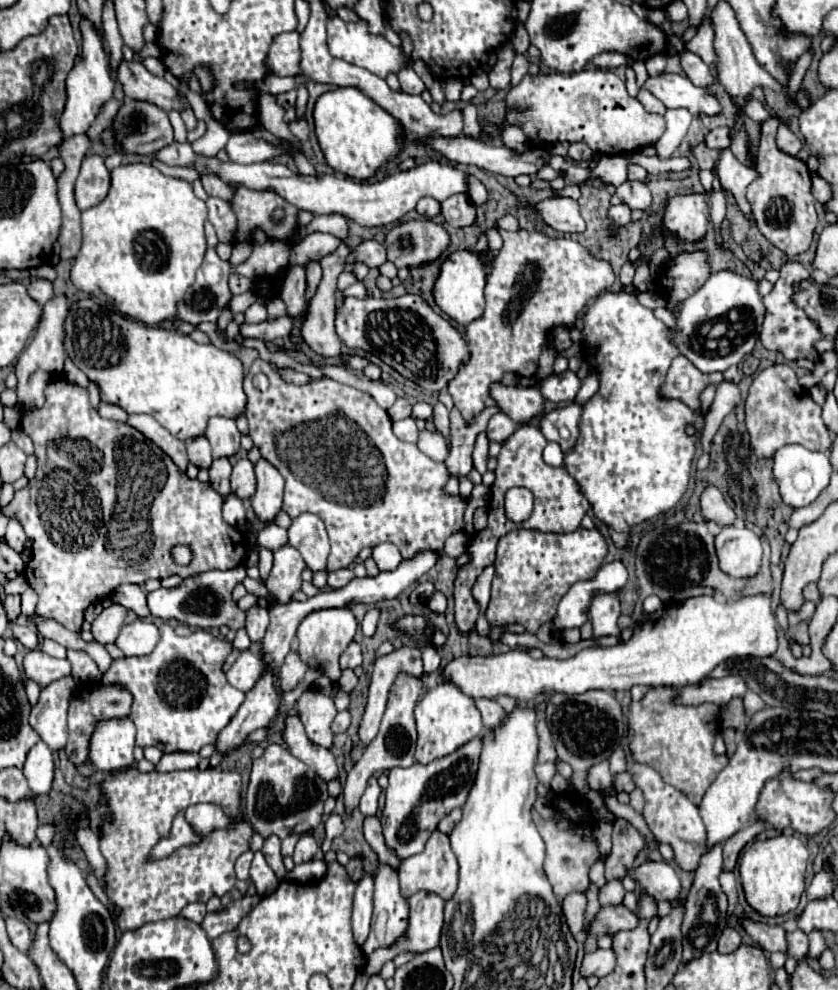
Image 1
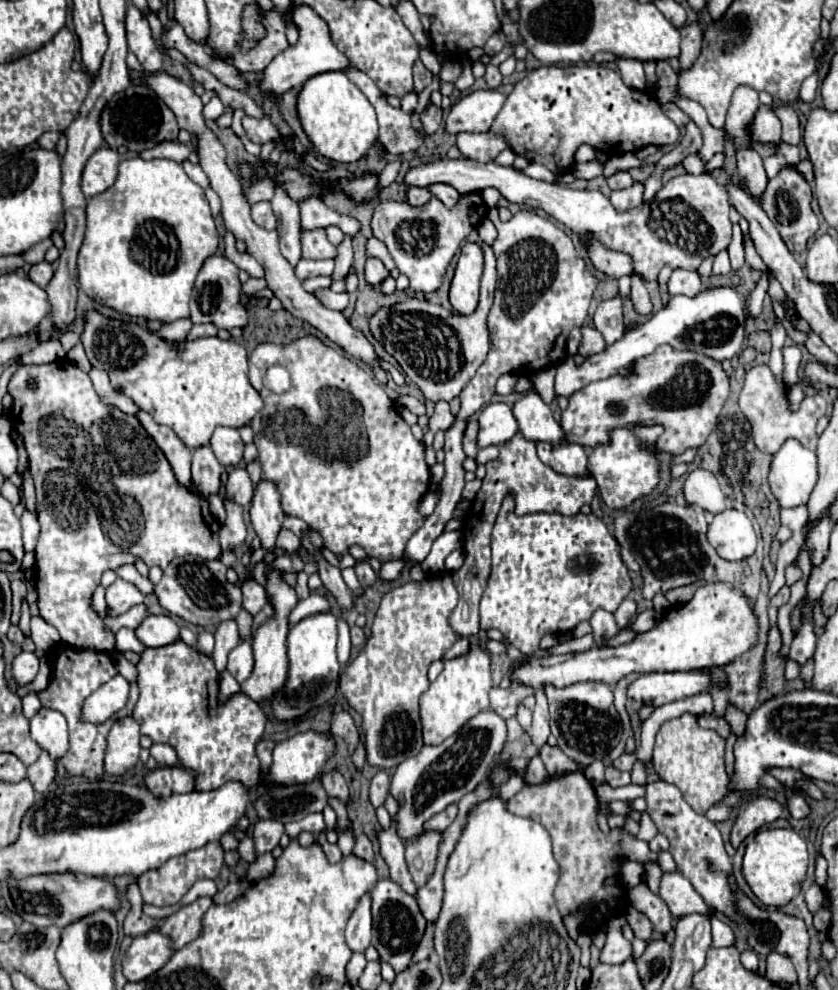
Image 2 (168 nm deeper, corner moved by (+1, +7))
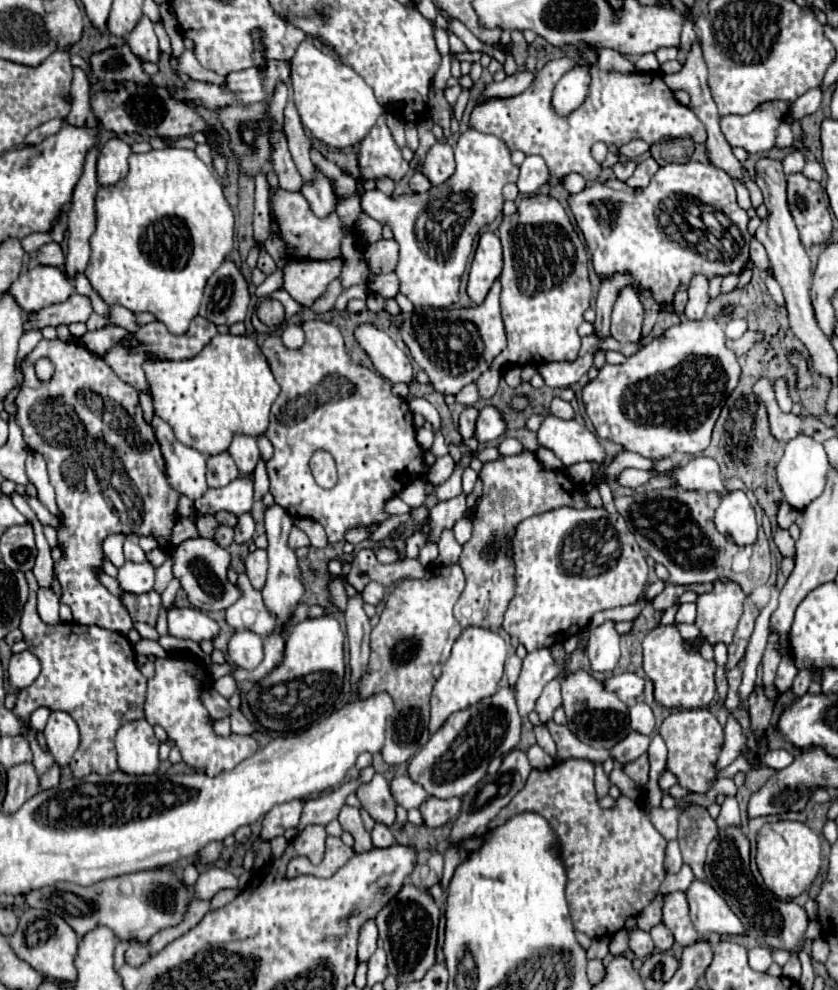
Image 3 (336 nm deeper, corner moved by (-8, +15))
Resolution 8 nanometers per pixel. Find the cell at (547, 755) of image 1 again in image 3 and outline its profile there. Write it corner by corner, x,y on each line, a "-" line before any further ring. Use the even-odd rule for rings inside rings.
552,680
546,684
546,688
542,690
538,702
536,702
536,712
540,716
540,722
548,722
552,720
554,710
562,704
562,696
560,696
560,684
558,680

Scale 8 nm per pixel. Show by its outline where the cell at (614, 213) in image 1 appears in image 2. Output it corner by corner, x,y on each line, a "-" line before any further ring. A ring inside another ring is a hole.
633,182
633,186
623,188
623,190
613,190
611,192
611,202
617,210
629,210
635,208
643,202
643,184
641,182

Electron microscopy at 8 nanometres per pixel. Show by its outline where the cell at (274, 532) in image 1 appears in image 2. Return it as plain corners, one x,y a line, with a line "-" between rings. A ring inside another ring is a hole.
281,530
279,532
279,538
277,538
277,546
279,548
283,548
283,550
287,550
287,552
297,552
299,548
301,548
301,540
293,534
293,532
289,532
289,530

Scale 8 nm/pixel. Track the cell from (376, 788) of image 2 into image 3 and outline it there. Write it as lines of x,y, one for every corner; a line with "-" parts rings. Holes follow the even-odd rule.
394,776
390,782
390,792
394,796
394,800
404,806
406,810
410,808
418,808
428,796
424,792
422,786
414,784
408,776

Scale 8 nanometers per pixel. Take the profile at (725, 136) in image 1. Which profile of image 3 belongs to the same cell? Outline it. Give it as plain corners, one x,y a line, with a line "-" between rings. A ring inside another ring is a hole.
676,138
676,140
664,140
650,148
652,158
662,166
668,162
684,164
690,160
694,152
694,140
692,138

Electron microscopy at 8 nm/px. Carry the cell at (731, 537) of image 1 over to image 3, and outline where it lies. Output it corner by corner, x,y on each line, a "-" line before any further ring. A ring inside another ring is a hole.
740,490
726,492
726,496
722,496
722,502
714,516
714,524
720,534
730,534
738,546
750,546
756,542
756,512
748,496

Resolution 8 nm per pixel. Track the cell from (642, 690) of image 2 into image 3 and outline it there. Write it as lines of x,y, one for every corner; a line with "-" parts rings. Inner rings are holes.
632,672
612,676
612,678
608,678
604,684
606,684
606,688
610,688
612,692
618,692
618,696
620,696
622,702
636,700
636,698
644,692
644,678
640,678
640,676
632,674

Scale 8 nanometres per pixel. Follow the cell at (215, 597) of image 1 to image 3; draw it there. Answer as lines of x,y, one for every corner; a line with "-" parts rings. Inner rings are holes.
194,538
194,540
186,540
178,546
178,552
174,556
174,578
180,580
180,586
184,588
188,602
200,610
200,606
204,610
226,610
230,608
240,596
242,590
232,584
226,576
230,566
230,552
222,546
218,546
214,540
210,538

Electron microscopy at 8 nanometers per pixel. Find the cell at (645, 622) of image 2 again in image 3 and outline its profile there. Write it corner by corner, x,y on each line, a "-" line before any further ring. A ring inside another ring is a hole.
682,604
676,612
676,622
686,622
686,624
692,624
694,622
694,604

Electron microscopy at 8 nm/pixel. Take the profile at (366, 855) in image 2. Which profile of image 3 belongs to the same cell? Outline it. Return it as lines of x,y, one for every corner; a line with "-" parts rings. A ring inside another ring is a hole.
376,824
372,830
372,844
376,848
388,848
394,844
394,836
392,830
386,824

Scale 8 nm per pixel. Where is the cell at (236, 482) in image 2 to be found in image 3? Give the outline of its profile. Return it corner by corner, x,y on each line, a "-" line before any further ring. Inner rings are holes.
238,476
226,488
208,488
208,492
194,502
200,514
216,514
228,510
236,516
248,512
254,504
254,480
250,476

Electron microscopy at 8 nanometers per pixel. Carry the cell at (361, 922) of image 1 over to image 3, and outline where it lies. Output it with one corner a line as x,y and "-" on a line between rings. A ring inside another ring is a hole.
368,920
362,924
360,928
360,936
358,936
358,960
364,962
368,960
374,950
376,950
376,942
378,942
378,930
374,920

